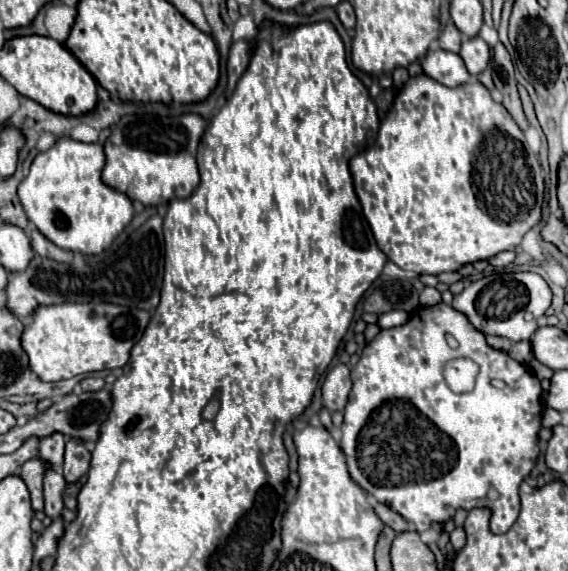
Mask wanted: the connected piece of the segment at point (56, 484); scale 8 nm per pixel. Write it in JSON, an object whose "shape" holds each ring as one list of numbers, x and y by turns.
{"shape":[[45,468,45,514,49,518,57,518,63,508,63,490,65,490,65,478,57,474,53,468]]}

